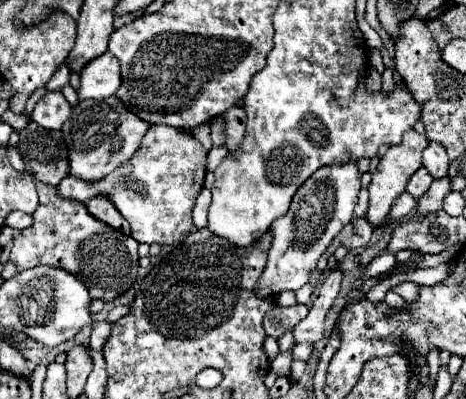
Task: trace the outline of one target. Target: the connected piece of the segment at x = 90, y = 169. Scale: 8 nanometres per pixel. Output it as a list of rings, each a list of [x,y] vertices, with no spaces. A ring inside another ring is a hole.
[[[107,97],[101,101],[79,101],[79,105],[73,109],[71,121],[67,121],[61,129],[63,139],[67,139],[69,175],[83,181],[101,181],[133,157],[147,129],[149,125],[129,113],[123,103],[117,101],[117,97]]]

